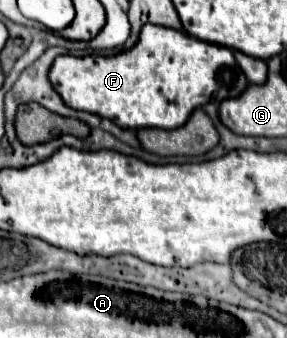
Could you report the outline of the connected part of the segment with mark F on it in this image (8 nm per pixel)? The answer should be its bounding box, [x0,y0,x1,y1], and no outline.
[48,24,246,128]

